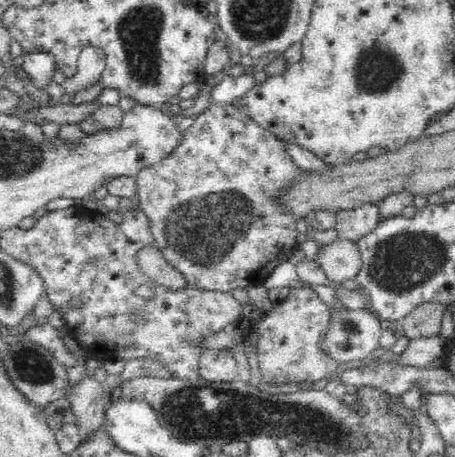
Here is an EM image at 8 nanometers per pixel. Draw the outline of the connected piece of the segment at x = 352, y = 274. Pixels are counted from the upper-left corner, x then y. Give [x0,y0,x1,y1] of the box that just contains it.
[315,238,363,284]

